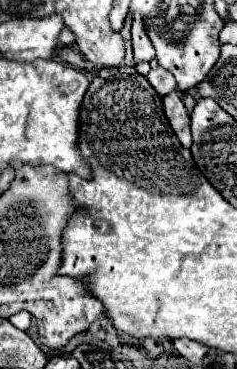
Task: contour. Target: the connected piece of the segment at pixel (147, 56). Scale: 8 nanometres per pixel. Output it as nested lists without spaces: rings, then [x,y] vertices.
[[[136,17],[134,25],[132,25],[132,47],[134,47],[134,61],[136,63],[150,61],[156,55],[152,43],[146,39],[146,33],[144,33],[140,17]]]

